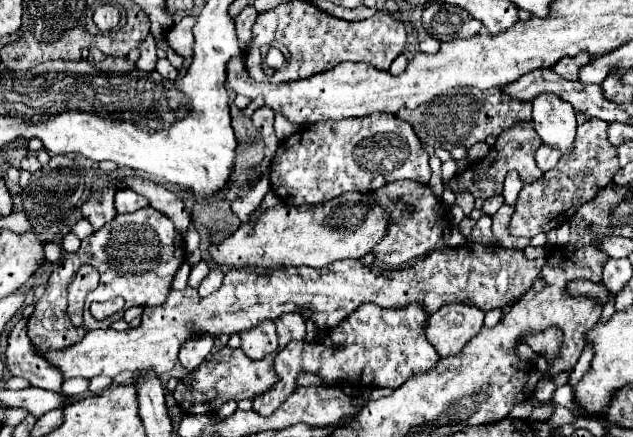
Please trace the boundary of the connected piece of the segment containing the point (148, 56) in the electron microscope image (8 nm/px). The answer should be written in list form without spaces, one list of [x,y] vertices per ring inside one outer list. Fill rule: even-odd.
[[[149,34],[147,40],[145,40],[139,48],[141,48],[141,56],[139,56],[139,60],[137,60],[137,70],[153,72],[153,70],[155,70],[155,64],[157,64],[157,48],[155,48],[153,36]]]

